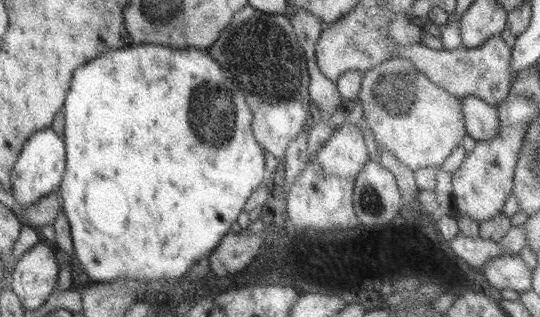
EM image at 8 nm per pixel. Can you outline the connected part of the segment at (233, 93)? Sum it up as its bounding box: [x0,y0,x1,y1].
[57,44,265,288]

